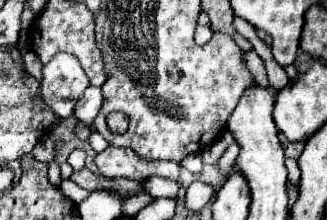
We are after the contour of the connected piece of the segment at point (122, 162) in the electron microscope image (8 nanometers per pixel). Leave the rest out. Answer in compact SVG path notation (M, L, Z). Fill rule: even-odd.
M108 146L96 156L94 162L106 178L128 178L136 182L144 182L150 176L162 176L168 180L180 178L180 166L174 162L150 162L140 158L130 148Z

